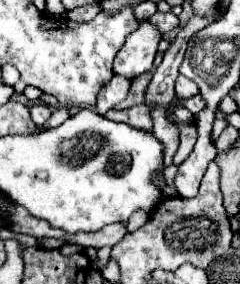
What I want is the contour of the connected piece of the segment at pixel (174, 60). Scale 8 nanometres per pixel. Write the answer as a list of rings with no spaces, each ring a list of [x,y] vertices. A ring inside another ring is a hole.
[[[192,16],[188,20],[188,24],[176,34],[176,38],[170,42],[166,54],[164,54],[164,60],[162,64],[156,68],[154,72],[154,78],[152,82],[148,84],[146,88],[146,94],[144,94],[144,104],[150,106],[150,110],[154,106],[164,106],[168,108],[170,102],[176,98],[174,94],[174,80],[178,76],[178,68],[182,64],[182,58],[184,58],[184,50],[188,46],[188,40],[200,32],[204,26],[208,26],[212,20],[216,18],[200,18],[200,16]]]

